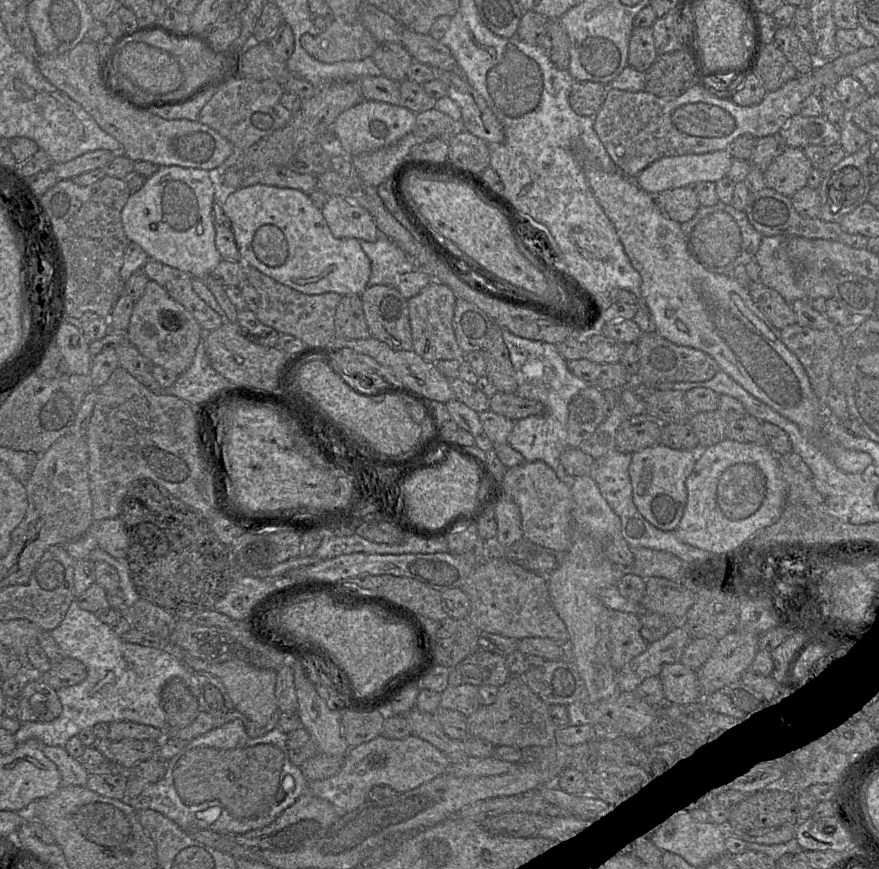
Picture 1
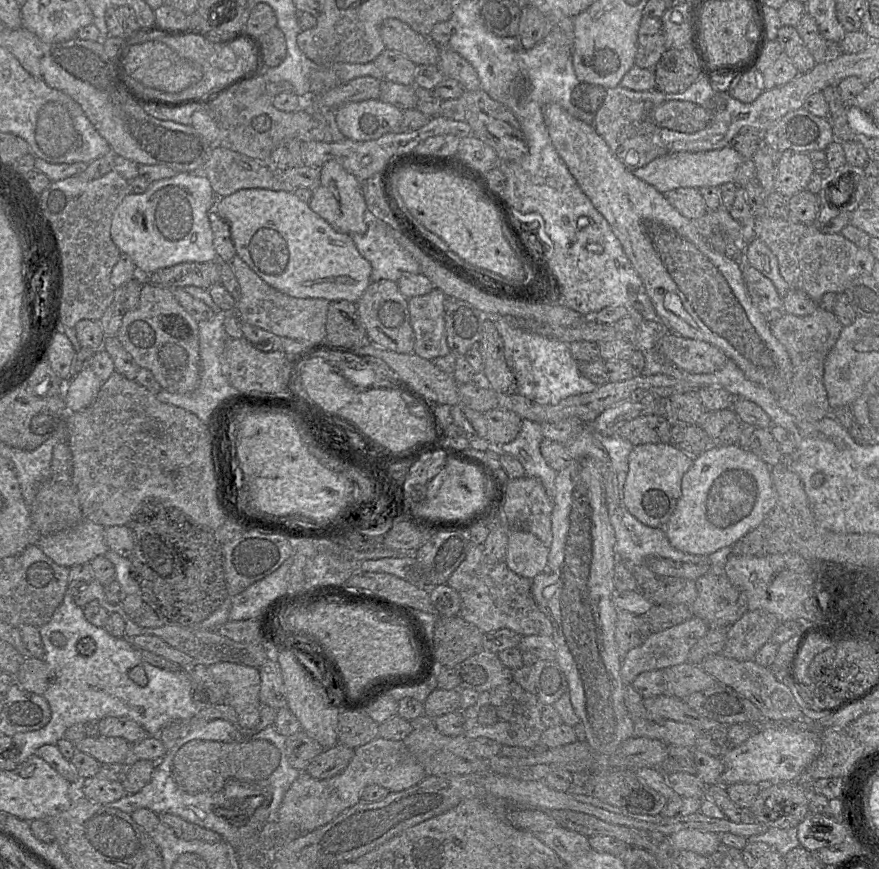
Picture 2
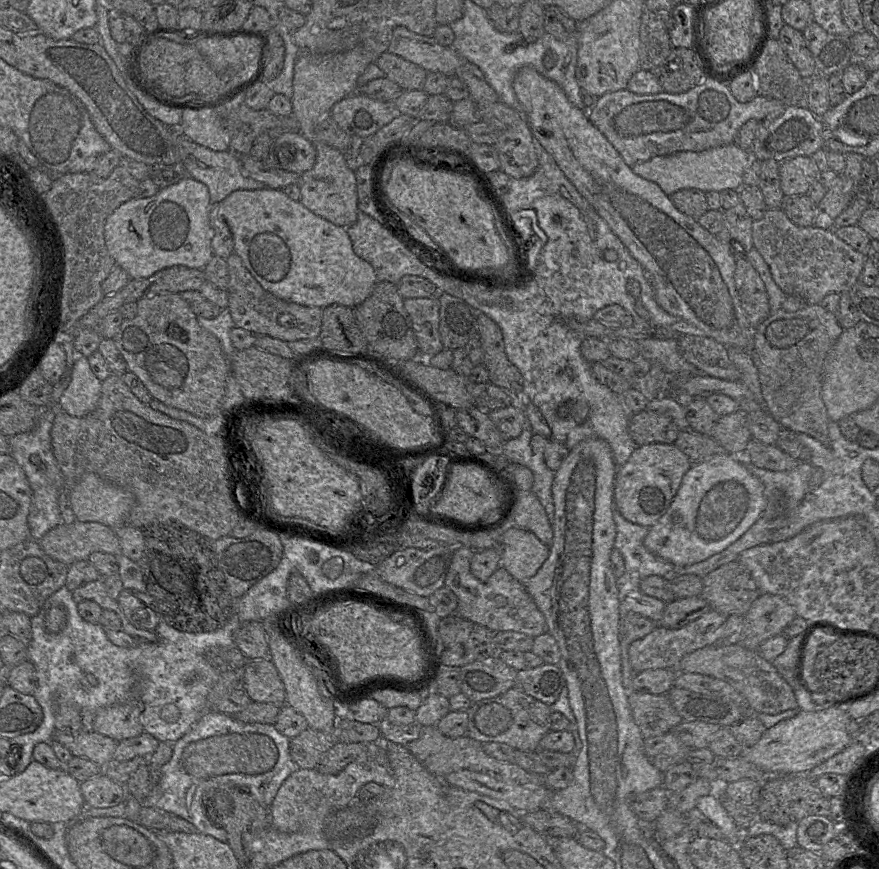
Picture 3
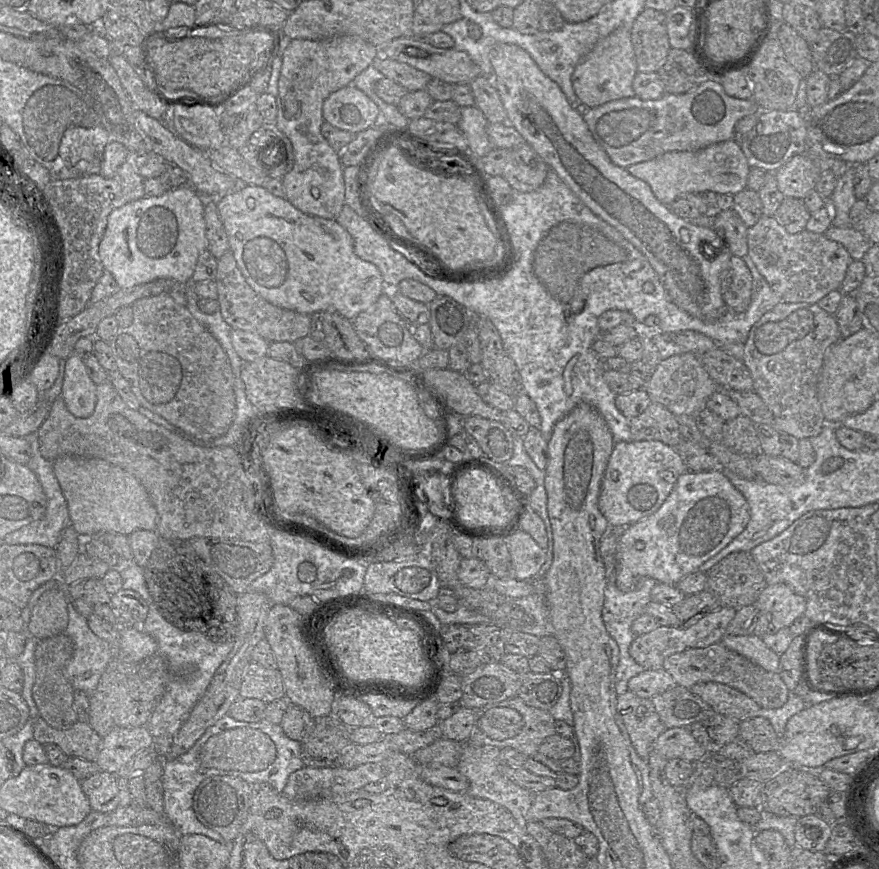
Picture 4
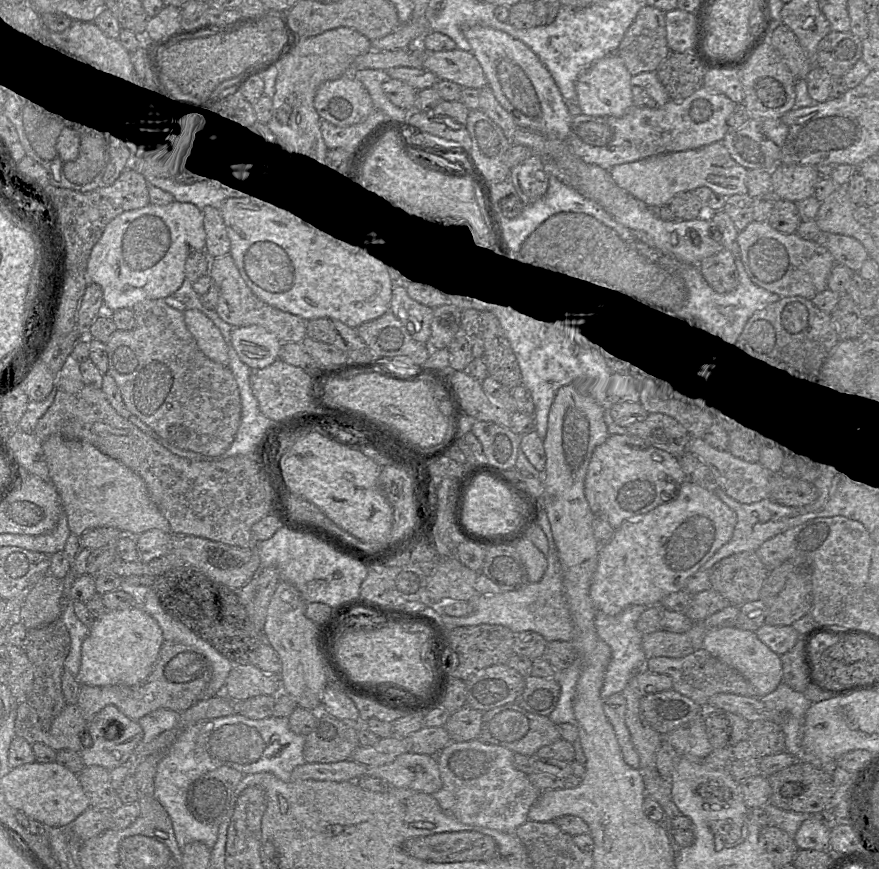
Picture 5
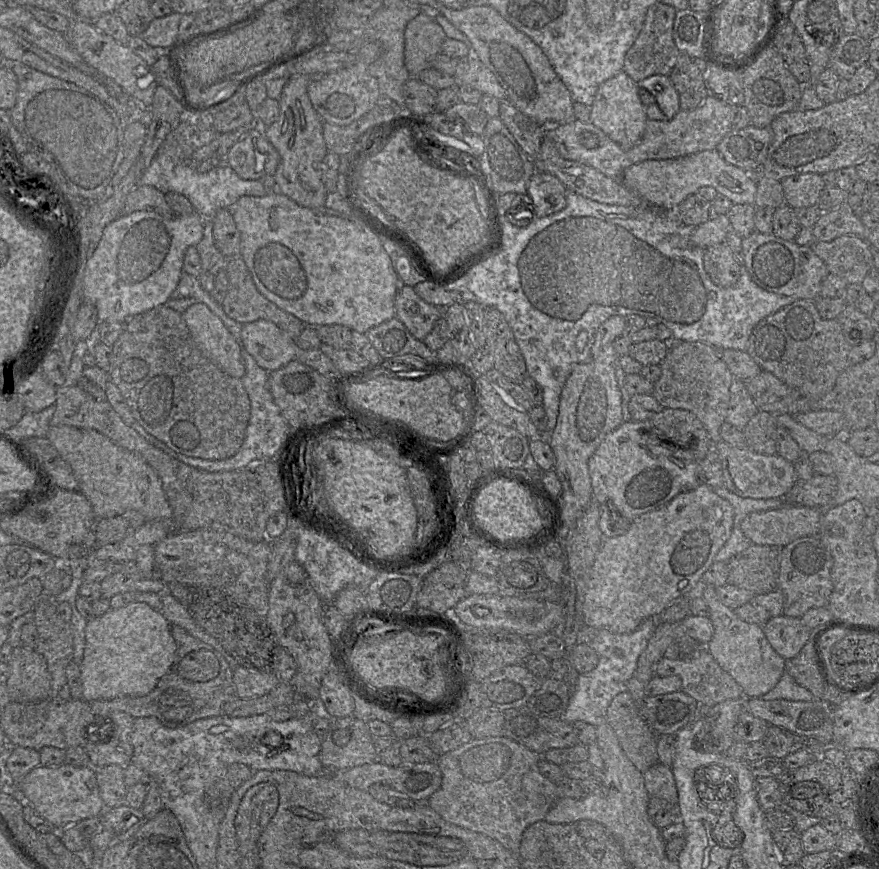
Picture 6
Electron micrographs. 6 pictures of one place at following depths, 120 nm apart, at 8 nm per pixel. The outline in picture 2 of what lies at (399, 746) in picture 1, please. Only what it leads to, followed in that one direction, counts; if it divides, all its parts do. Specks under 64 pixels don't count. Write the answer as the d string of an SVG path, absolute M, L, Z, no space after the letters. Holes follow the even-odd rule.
M377 737L355 748L348 766L331 778L315 779L306 771L301 772L285 793L273 819L285 824L295 824L304 834L331 822L340 813L357 804L361 800L361 791L368 785L376 784L389 792L400 792L416 785L425 777L422 765L403 741Z

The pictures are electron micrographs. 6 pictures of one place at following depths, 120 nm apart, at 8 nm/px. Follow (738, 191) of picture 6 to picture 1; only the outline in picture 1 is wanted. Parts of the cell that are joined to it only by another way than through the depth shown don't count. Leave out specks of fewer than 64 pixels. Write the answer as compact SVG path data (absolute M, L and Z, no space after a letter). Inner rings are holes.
M726 150L663 157L649 164L632 179L645 192L657 195L668 189L696 185L699 182L716 182L727 175L732 160L733 158Z

